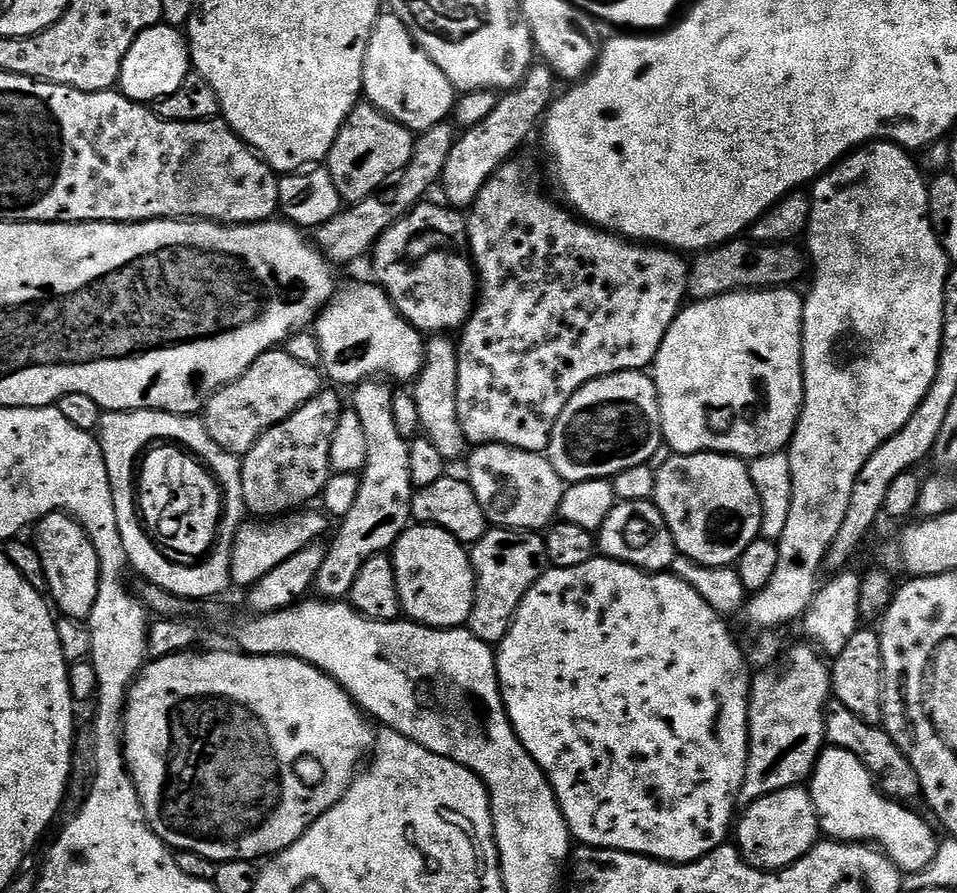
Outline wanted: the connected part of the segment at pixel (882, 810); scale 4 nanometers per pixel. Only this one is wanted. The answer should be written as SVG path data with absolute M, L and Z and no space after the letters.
M825 747L812 769L810 791L825 837L836 842L867 842L893 860L904 874L923 872L931 866L938 845L931 826L918 813L911 812L911 807L889 800L859 756L841 748Z

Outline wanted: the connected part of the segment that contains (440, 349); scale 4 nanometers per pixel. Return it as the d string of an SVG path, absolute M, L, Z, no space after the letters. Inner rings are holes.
M433 335L424 346L424 369L411 389L414 402L418 402L418 418L423 435L427 436L430 442L434 442L445 462L460 459L463 461L470 448L458 418L459 357L457 341L451 335Z

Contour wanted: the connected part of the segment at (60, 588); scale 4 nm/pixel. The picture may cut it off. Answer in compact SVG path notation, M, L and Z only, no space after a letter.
M66 512L46 514L36 521L34 531L34 543L46 570L47 591L52 592L51 603L57 609L60 607L63 615L84 620L90 611L88 580L96 582L100 578L100 559L98 550L94 550L94 542L90 542L84 527Z

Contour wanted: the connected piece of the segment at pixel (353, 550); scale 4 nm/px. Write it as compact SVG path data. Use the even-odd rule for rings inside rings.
M375 379L364 381L355 385L350 400L351 411L358 414L366 434L366 466L359 473L360 489L358 502L350 506L350 514L346 514L339 521L340 533L331 537L332 544L327 545L328 553L322 562L322 570L318 570L314 588L321 597L330 600L344 600L351 593L354 578L358 578L358 570L370 558L387 553L395 545L399 536L410 527L412 520L412 493L414 491L410 482L410 454L409 441L398 434L398 426L394 426L394 406L392 405L393 389L387 383L377 382Z

